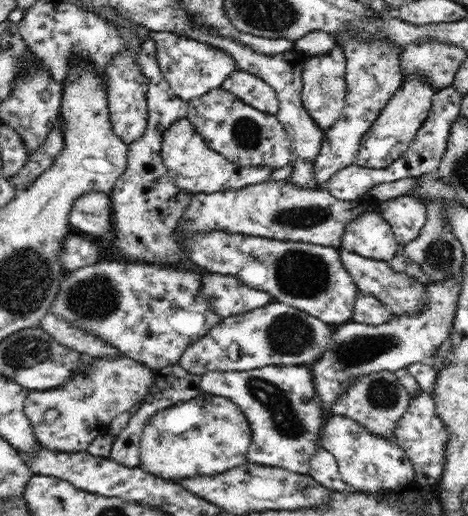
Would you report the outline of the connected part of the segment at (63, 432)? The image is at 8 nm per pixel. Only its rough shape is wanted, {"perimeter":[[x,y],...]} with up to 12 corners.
{"perimeter":[[96,359],[67,387],[30,390],[36,441],[85,451],[143,400],[153,370]]}

